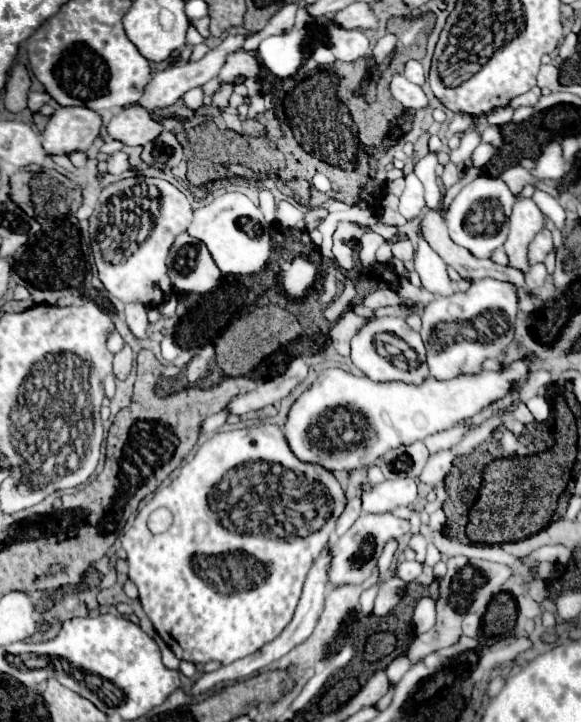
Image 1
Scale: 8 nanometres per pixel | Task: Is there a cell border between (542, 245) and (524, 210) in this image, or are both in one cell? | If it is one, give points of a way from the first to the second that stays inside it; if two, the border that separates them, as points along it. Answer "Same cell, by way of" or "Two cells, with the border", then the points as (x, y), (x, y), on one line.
Two cells, with the border (533, 264), (529, 260), (529, 246), (536, 238), (536, 235), (547, 226)

